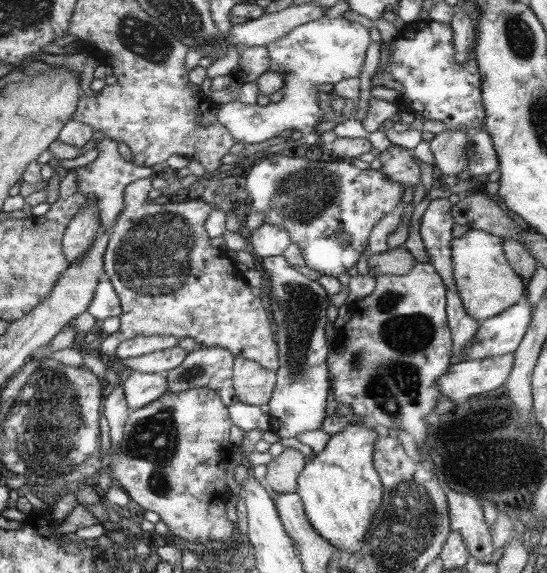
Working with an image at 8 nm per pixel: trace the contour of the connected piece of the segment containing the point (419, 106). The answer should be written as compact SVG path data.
M415 20L412 23L405 23L403 28L398 32L397 37L392 42L381 41L381 50L387 49L389 53L389 59L387 66L379 70L377 67L376 73L373 75L371 82L373 86L386 86L387 88L394 88L400 92L397 97L397 106L399 110L405 110L415 115L421 115L426 120L439 120L439 122L445 122L446 130L470 130L475 128L476 130L481 130L483 127L483 120L486 118L486 107L483 106L482 100L482 74L479 72L479 65L477 65L477 59L475 56L474 46L469 49L469 55L467 55L467 60L465 63L454 62L455 57L455 44L454 44L454 30L451 29L450 23L442 23L434 20Z

